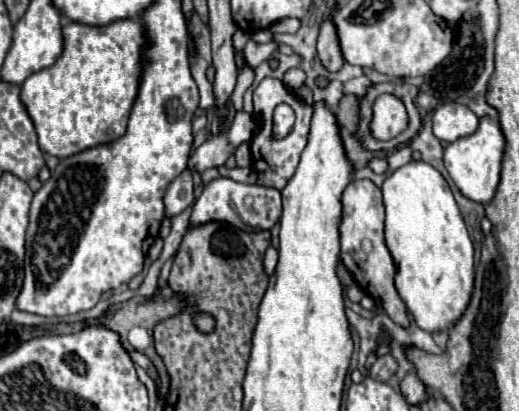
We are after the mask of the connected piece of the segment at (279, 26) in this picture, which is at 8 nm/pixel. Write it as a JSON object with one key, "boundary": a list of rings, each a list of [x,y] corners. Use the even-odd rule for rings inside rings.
{"boundary":[[[284,18],[282,22],[276,22],[270,30],[274,34],[280,34],[280,32],[296,32],[300,28],[300,20],[298,18]]]}

